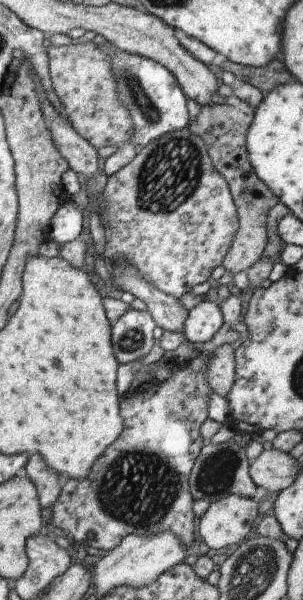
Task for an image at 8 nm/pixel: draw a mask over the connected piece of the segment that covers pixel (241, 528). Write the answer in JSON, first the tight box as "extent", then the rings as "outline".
{"extent":[196,494,257,551],"outline":[[[225,494],[210,503],[197,519],[196,539],[215,551],[243,541],[256,522],[257,500],[249,496]]]}

